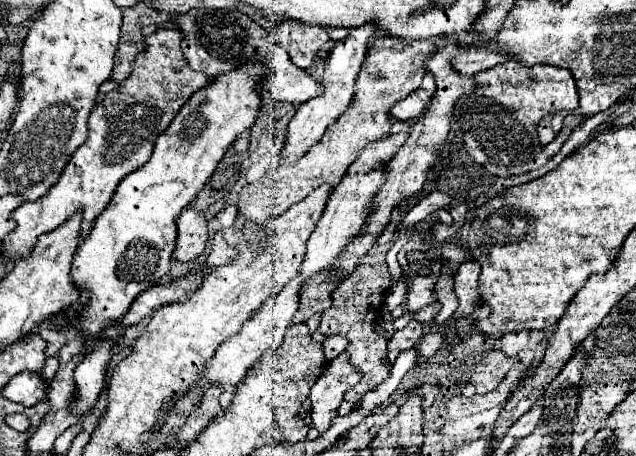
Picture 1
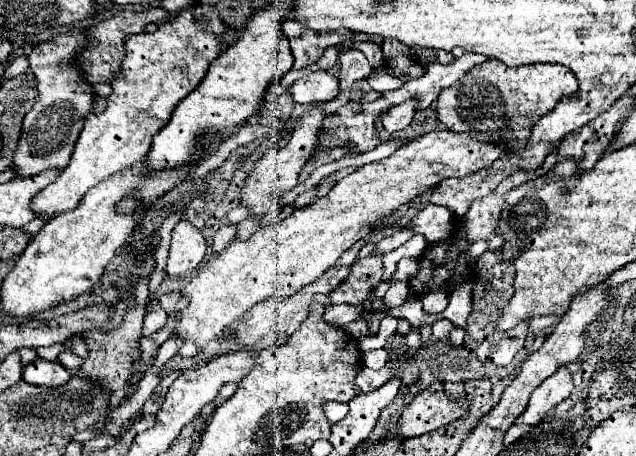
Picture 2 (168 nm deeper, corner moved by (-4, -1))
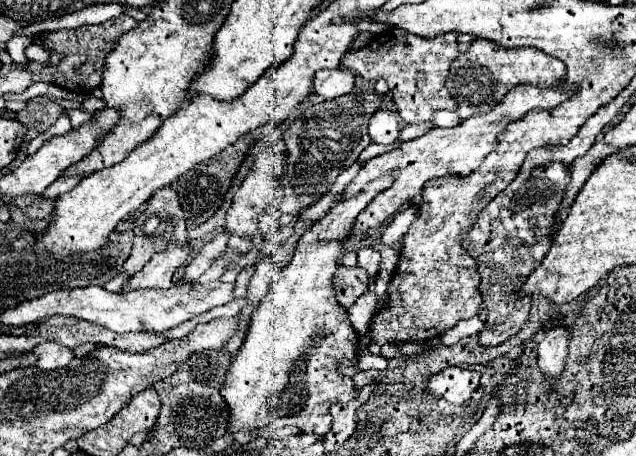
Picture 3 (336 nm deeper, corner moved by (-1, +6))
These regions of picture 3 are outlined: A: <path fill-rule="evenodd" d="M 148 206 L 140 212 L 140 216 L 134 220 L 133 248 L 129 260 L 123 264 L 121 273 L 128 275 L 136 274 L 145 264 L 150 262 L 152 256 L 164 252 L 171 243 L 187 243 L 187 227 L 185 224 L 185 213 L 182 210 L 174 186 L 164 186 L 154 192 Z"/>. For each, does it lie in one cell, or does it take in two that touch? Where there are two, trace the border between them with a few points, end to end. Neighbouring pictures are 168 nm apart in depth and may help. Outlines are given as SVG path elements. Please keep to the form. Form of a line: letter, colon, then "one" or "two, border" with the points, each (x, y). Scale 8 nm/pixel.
A: one

